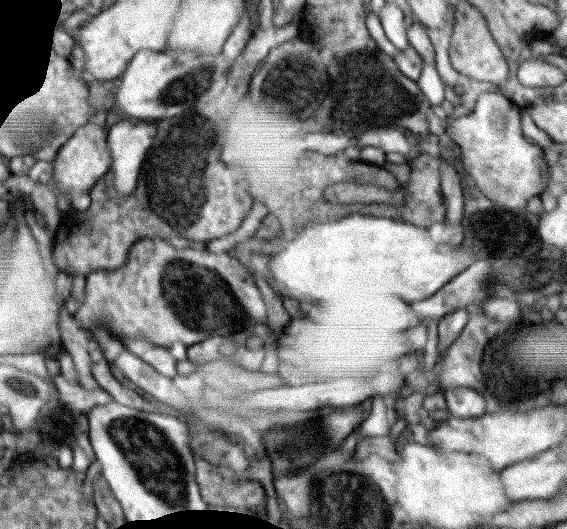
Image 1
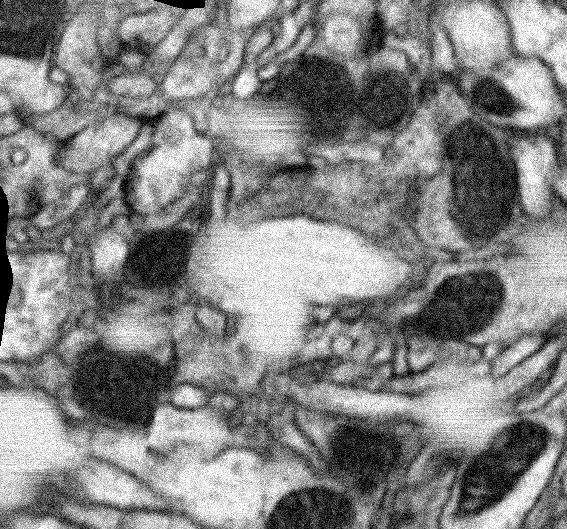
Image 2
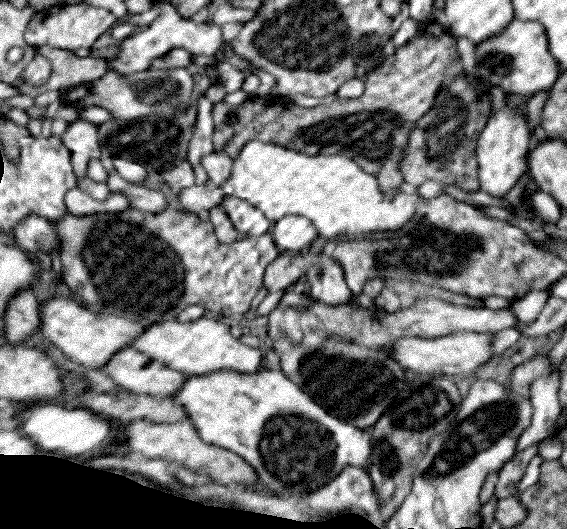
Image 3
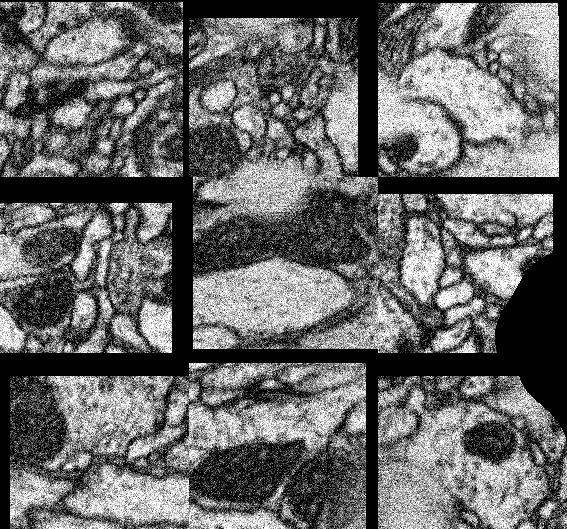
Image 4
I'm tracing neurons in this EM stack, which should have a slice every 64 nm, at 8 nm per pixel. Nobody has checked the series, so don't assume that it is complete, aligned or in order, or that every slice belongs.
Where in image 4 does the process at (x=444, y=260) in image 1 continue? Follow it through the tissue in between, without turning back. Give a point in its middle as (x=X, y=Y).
(x=273, y=298)

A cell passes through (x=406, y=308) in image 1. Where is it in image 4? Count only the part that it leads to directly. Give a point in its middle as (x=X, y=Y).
(x=205, y=342)

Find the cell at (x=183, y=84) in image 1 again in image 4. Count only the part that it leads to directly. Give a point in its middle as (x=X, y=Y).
(x=425, y=139)

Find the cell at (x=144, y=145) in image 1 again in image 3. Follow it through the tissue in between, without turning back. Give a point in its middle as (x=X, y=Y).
(x=502, y=149)

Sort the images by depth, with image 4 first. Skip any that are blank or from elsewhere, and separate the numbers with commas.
4, 3, 2, 1

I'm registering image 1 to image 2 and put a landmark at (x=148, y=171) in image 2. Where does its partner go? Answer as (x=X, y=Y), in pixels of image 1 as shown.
(x=524, y=156)

